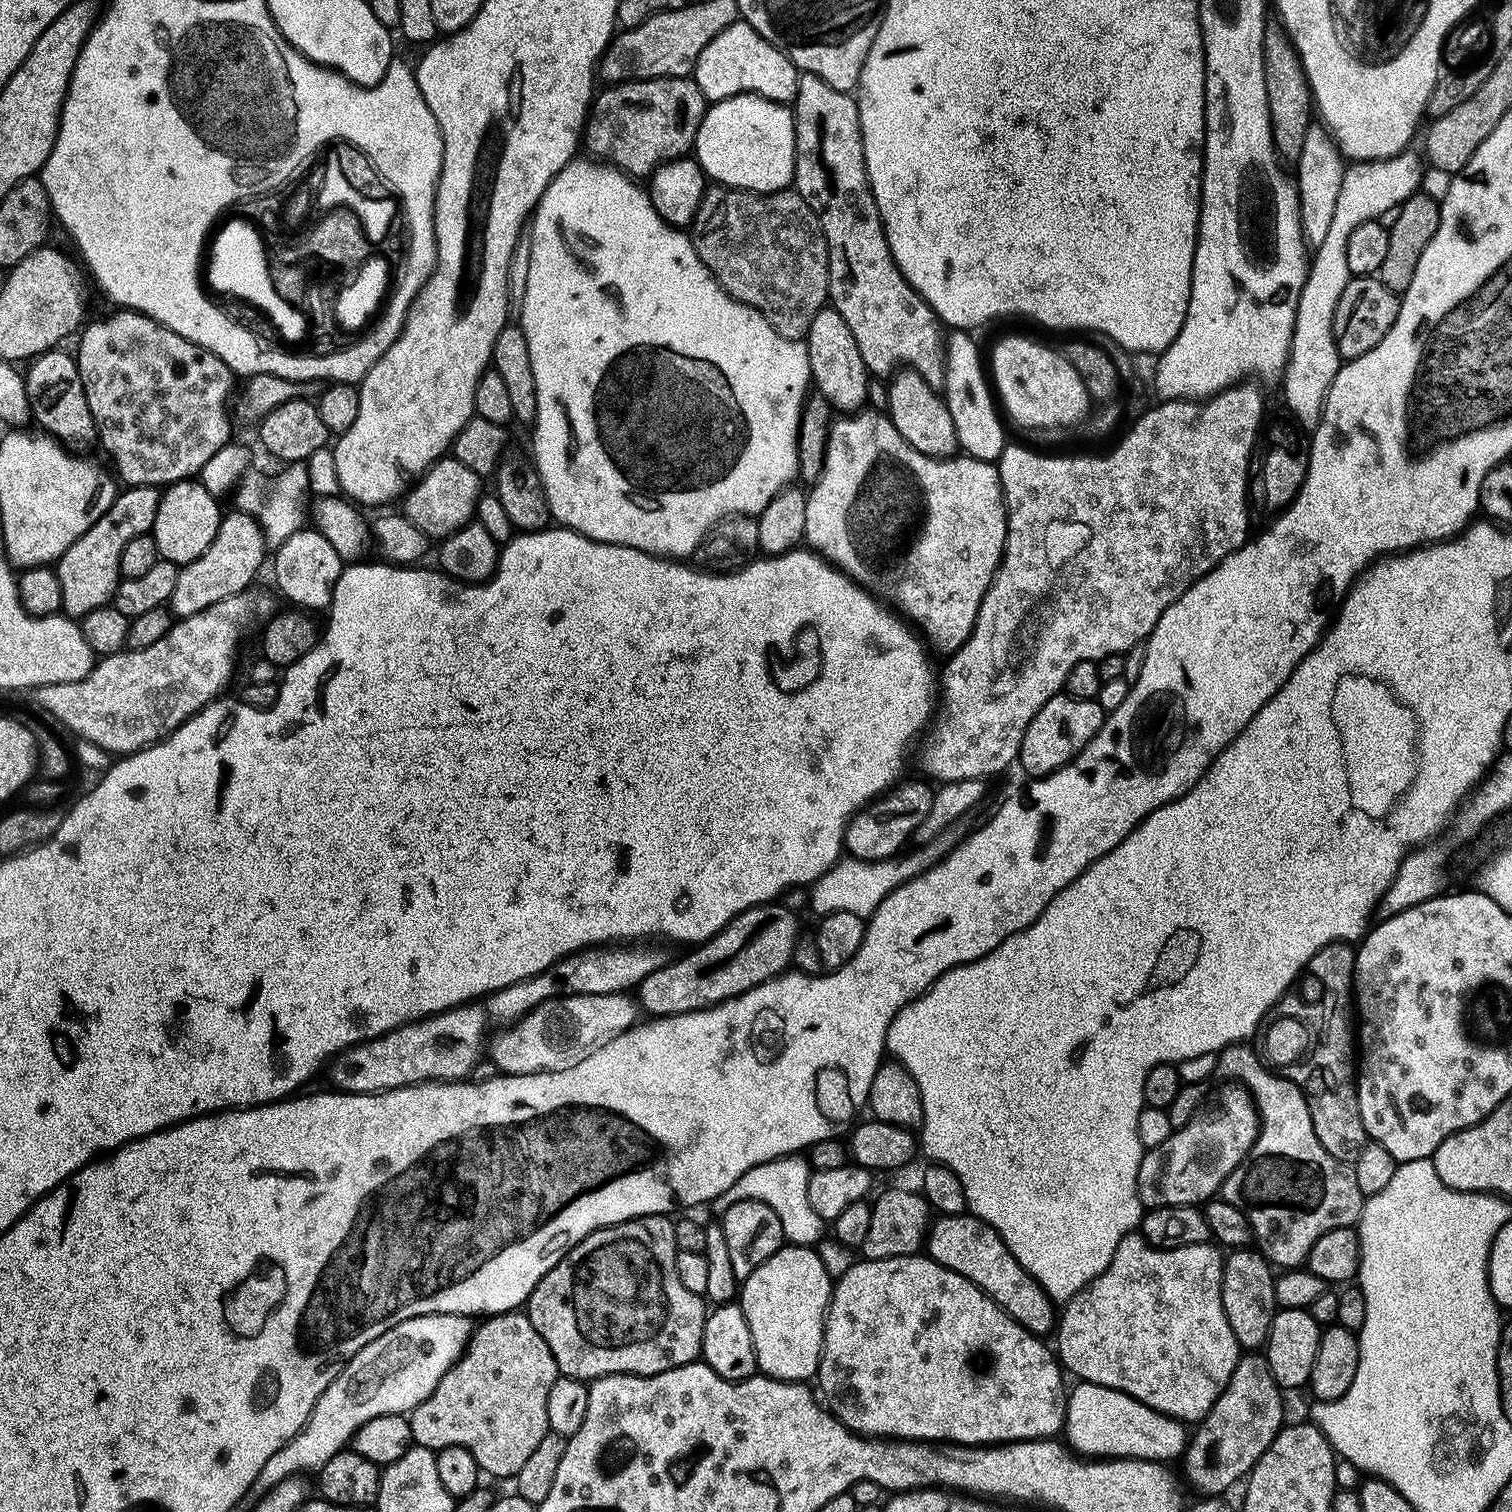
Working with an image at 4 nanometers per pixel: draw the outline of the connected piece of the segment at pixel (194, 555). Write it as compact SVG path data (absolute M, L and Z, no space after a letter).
M187 479L169 485L161 493L158 514L150 533L158 550L157 555L178 566L198 559L217 536L222 519L218 506L217 499L199 481Z

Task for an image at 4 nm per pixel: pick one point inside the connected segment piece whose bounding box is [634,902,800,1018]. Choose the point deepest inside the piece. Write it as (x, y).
(706, 975)

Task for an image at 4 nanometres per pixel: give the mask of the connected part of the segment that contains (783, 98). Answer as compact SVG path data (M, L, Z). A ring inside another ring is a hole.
M743 18L735 20L698 58L694 69L696 85L702 90L705 101L715 102L737 96L743 92L753 92L777 100L780 104L791 105L798 94L801 73L794 62L781 48L766 42L758 30L754 30Z

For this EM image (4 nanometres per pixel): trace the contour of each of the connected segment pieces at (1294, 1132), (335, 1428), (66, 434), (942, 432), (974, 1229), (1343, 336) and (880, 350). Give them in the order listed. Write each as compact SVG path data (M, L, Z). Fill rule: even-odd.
M1251 1043L1227 1044L1218 1054L1218 1064L1223 1068L1240 1068L1239 1083L1252 1093L1256 1101L1256 1111L1260 1114L1260 1133L1248 1157L1226 1178L1222 1189L1222 1199L1230 1202L1247 1218L1259 1251L1273 1265L1284 1270L1296 1270L1307 1261L1314 1242L1335 1228L1351 1228L1359 1221L1364 1208L1365 1196L1358 1190L1354 1174L1346 1167L1345 1161L1335 1160L1318 1142L1314 1134L1314 1122L1310 1118L1304 1092L1292 1080L1287 1080L1273 1070L1251 1048Z
M415 1316L362 1346L362 1350L348 1360L338 1378L316 1399L304 1429L294 1434L294 1438L262 1466L255 1489L268 1491L279 1480L303 1473L303 1468L318 1470L342 1451L370 1418L411 1413L423 1400L430 1398L442 1374L464 1355L473 1331L473 1321L467 1316Z
M55 348L39 353L24 372L28 404L33 411L36 422L43 427L45 433L63 441L88 442L97 439L96 426L88 408L86 394L79 378L79 370L75 357L69 352Z
M897 371L891 377L891 380L893 380L892 385L888 388L888 409L886 409L888 419L891 420L898 430L898 434L902 434L902 438L914 450L918 450L927 456L951 457L958 448L956 431L954 430L954 422L952 421L952 410L947 408L943 395L937 390L935 392L918 373L903 371Z
M961 1214L959 1216L941 1215L936 1219L931 1221L928 1229L926 1237L927 1255L931 1256L933 1260L937 1260L942 1266L962 1274L962 1278L974 1282L974 1286L981 1288L1004 1311L1009 1312L1027 1332L1045 1334L1044 1332L1049 1331L1048 1333L1051 1333L1053 1331L1054 1325L1058 1320L1057 1309L1052 1309L1055 1308L1054 1301L1044 1293L1044 1287L1008 1253L1008 1248L1002 1242L1002 1238L989 1224L982 1222L971 1214Z
M1375 275L1352 276L1349 279L1346 290L1342 290L1342 298L1336 307L1336 317L1332 320L1332 335L1338 338L1338 351L1345 361L1357 359L1366 354L1372 347L1378 346L1398 318L1400 309L1400 296L1391 292L1386 285Z
M864 256L864 260L856 260L856 268L852 268L852 284L844 280L844 300L840 300L838 316L843 327L850 330L854 350L862 358L869 373L876 375L877 372L878 375L887 377L897 371L900 365L896 364L902 363L903 360L918 359L927 348L932 348L939 342L941 321L931 306L910 287L908 279L901 274L892 256L884 256L884 276L880 276L876 260L868 260L868 256Z

